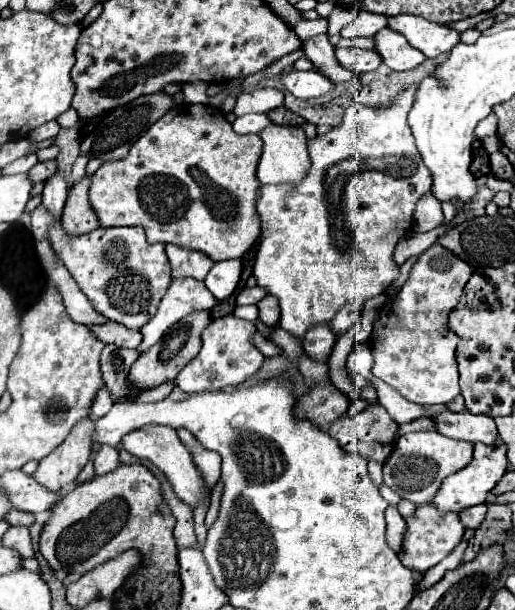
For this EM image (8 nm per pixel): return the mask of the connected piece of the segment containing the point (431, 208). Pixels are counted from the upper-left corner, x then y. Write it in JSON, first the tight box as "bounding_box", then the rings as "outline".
{"bounding_box":[413,192,443,232],"outline":[[[427,192],[417,202],[417,210],[415,210],[415,216],[413,216],[413,230],[415,232],[429,232],[429,230],[437,228],[441,220],[443,220],[441,202],[437,206],[437,198],[431,192]]]}

